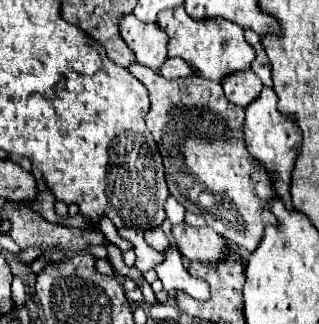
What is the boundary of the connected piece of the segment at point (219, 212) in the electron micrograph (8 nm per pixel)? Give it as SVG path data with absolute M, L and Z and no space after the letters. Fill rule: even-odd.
M131 63L129 71L149 91L151 111L147 115L147 129L153 133L159 153L163 155L165 179L171 195L187 211L201 215L213 231L253 253L261 243L265 227L277 223L277 219L265 207L273 197L267 173L245 147L245 109L227 101L219 83L197 75L165 79L141 63ZM209 117L213 117L213 137L207 137L211 131L203 131L203 123L209 121ZM195 123L201 125L203 137L193 135Z

